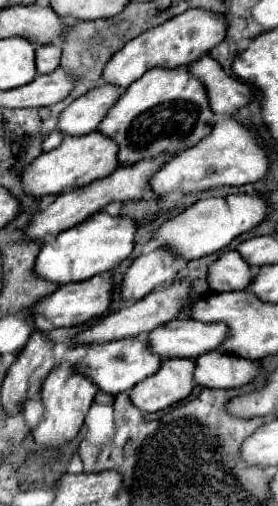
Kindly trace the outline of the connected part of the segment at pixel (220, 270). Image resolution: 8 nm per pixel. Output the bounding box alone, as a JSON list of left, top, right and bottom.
[208,251,254,291]

